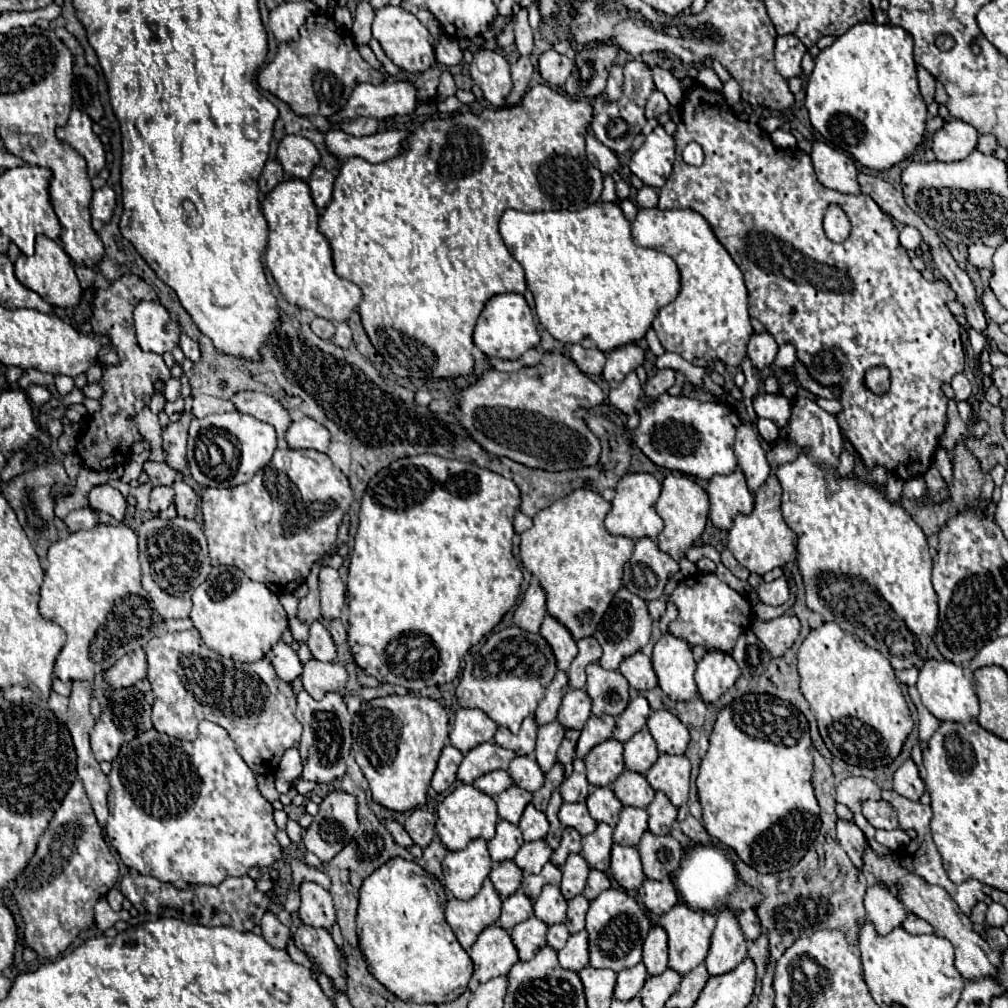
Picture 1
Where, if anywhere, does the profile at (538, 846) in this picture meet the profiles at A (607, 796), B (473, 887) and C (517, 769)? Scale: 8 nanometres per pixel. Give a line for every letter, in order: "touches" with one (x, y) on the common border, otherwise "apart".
A: apart
B: apart
C: apart

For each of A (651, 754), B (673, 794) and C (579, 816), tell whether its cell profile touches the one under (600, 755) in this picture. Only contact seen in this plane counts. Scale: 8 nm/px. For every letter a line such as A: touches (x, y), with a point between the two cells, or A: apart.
A: touches (623, 756)
B: apart
C: apart

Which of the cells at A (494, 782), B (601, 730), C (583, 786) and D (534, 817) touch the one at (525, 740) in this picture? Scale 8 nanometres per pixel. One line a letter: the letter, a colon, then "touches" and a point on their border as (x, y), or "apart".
A: apart
B: apart
C: apart
D: apart

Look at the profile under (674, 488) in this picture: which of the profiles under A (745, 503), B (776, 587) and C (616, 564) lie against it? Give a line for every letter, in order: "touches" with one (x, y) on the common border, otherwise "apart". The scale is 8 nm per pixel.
A: touches (708, 503)
B: apart
C: apart

